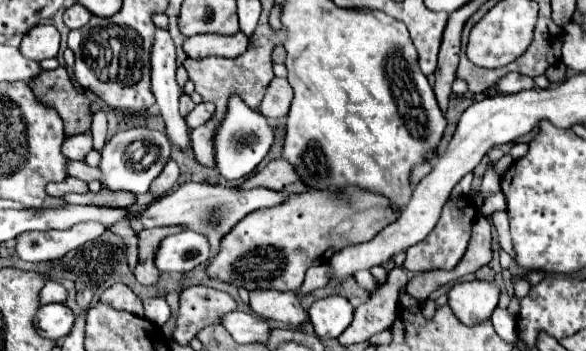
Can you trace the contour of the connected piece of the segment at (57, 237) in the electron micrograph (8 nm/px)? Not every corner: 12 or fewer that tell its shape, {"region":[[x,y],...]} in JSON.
{"region":[[98,221],[64,231],[26,231],[18,237],[22,261],[42,263],[100,237]]}

